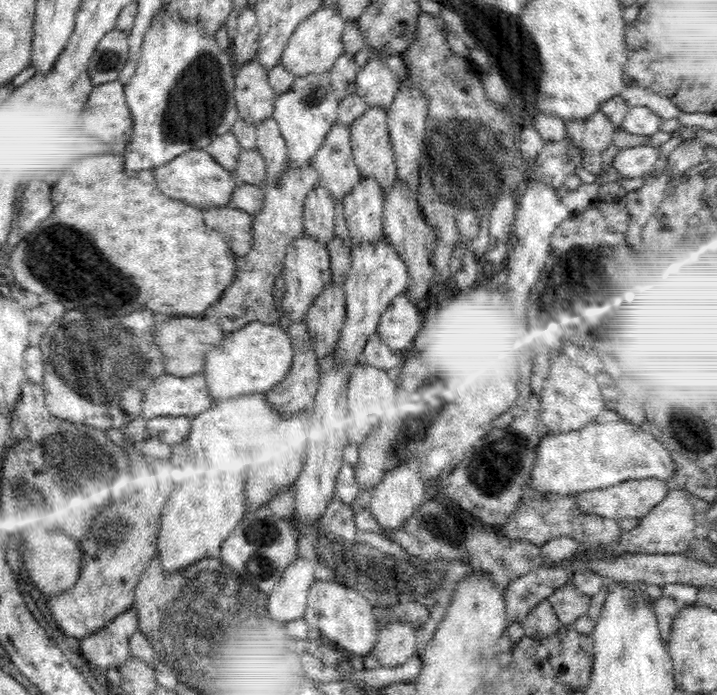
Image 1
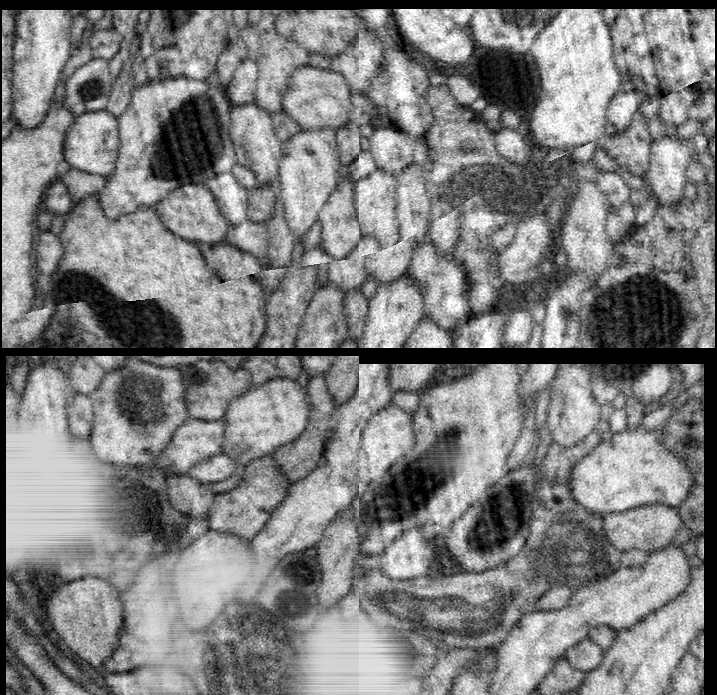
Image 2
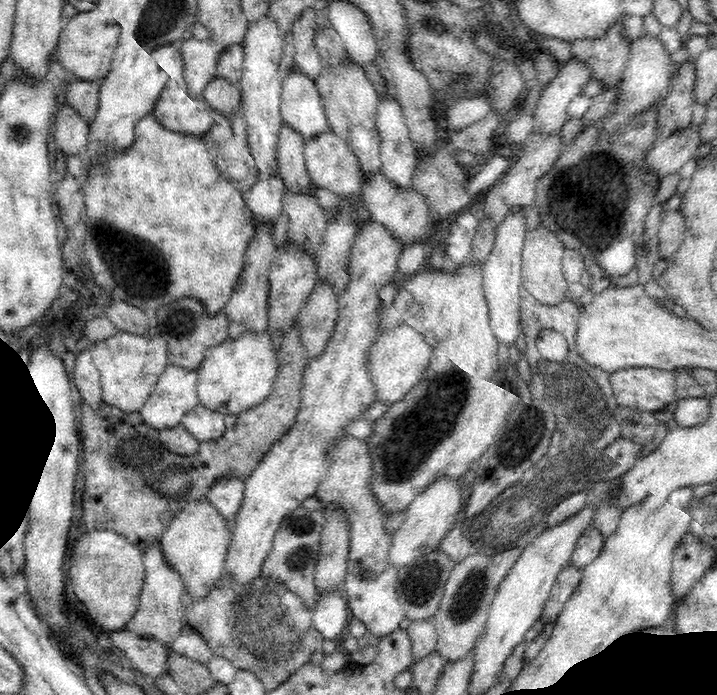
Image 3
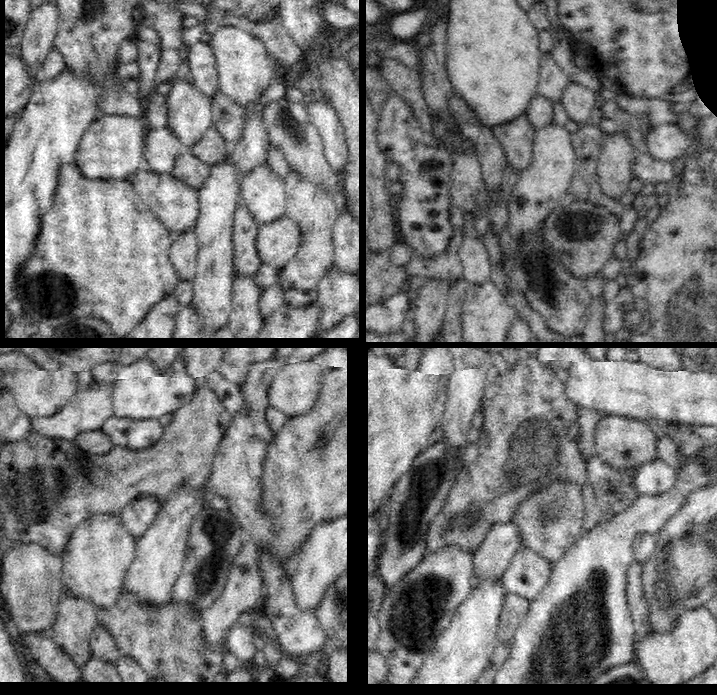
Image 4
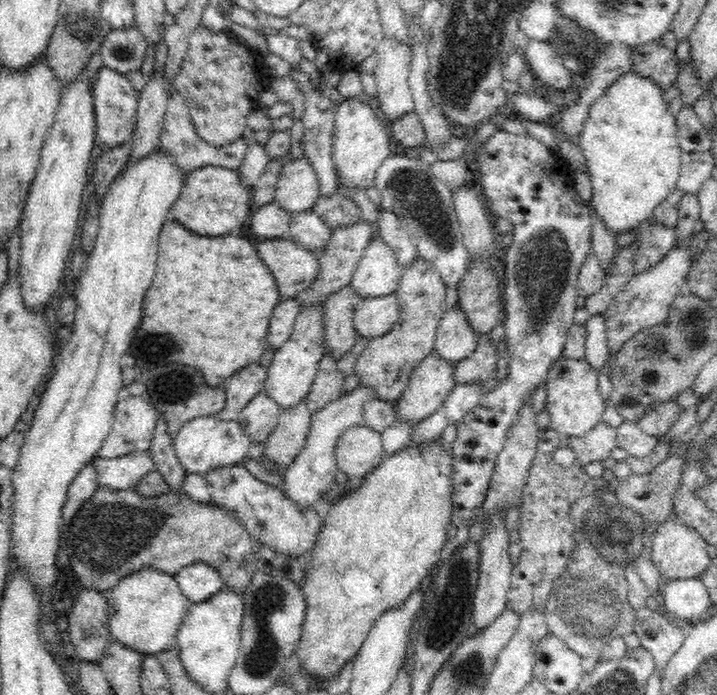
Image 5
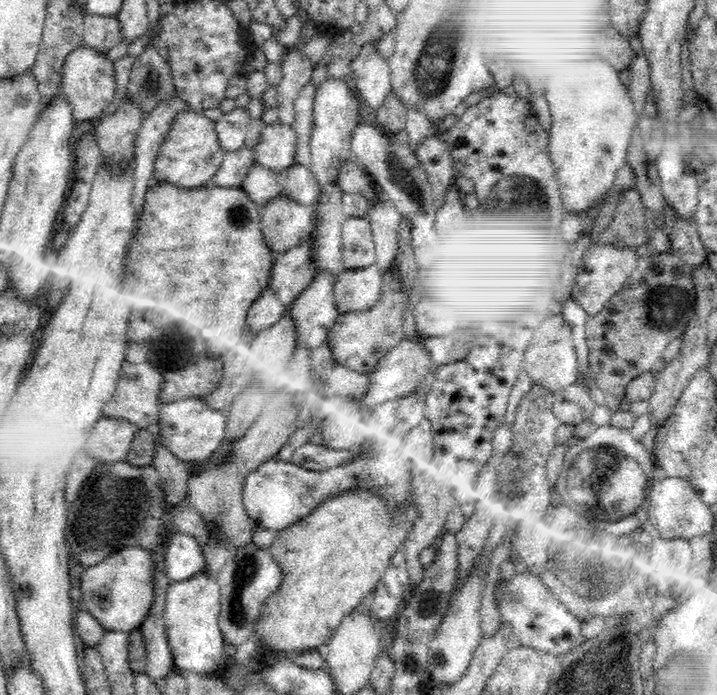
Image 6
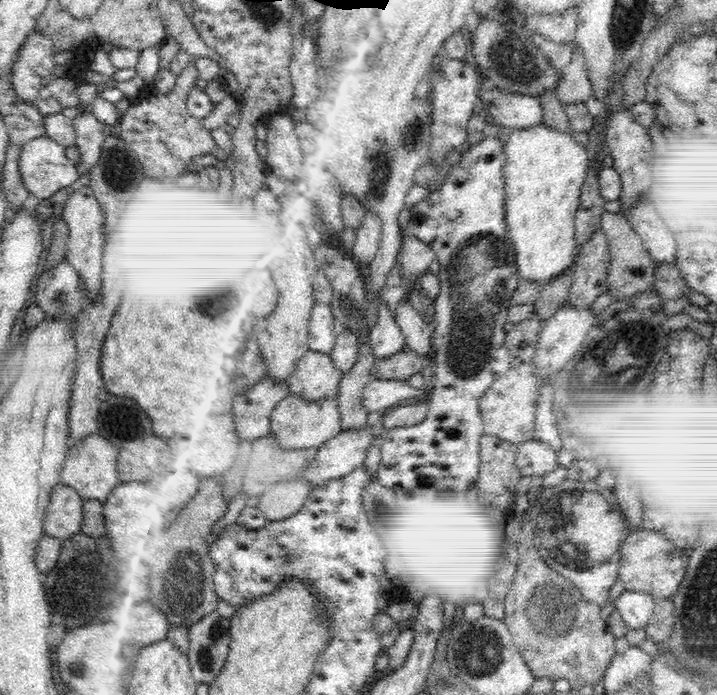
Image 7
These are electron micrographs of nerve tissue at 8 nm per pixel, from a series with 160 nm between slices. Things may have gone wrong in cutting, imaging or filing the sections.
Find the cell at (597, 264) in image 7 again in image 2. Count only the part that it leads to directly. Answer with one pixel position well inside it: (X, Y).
(633, 150)

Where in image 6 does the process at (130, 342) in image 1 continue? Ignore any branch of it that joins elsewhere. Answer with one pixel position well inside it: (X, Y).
(137, 399)

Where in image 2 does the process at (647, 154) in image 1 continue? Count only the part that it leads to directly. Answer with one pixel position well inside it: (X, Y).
(669, 159)

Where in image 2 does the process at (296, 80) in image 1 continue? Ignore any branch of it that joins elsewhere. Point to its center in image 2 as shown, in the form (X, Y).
(310, 171)

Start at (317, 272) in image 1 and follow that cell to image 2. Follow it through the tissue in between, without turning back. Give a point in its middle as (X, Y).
(325, 327)

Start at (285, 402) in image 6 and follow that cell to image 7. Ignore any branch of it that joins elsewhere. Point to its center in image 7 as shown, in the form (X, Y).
(184, 586)

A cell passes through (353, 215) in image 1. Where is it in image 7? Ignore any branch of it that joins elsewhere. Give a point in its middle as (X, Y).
(315, 376)

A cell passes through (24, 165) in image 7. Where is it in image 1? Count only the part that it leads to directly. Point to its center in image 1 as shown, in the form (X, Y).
(106, 115)

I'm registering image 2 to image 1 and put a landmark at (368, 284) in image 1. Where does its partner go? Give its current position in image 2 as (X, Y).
(397, 298)

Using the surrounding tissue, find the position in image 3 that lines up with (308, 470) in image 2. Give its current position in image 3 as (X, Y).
(299, 413)

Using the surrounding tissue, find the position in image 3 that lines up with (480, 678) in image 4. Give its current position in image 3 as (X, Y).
(519, 658)

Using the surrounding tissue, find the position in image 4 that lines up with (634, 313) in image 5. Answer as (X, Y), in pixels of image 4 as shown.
(516, 226)

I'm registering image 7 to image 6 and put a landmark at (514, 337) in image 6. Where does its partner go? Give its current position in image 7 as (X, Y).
(476, 388)

